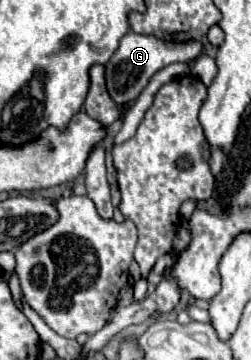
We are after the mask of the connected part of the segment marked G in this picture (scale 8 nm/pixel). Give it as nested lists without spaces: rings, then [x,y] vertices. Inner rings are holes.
[[[128,32],[122,40],[118,50],[106,62],[106,86],[116,104],[128,104],[140,96],[146,88],[152,74],[172,62],[192,62],[202,54],[202,44],[198,40],[188,42],[164,42],[156,36],[142,36],[136,32]]]

